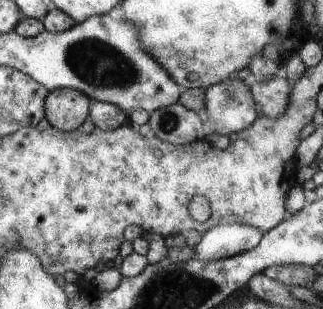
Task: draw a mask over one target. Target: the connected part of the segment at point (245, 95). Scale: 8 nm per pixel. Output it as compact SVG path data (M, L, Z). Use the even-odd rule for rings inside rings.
M228 79L207 87L204 93L208 123L220 135L239 134L261 114L247 81Z

